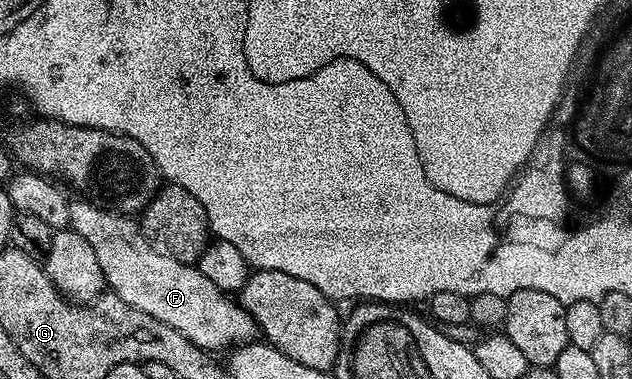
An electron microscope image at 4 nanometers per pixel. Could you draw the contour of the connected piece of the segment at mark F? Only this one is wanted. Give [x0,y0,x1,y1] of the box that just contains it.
[69,201,259,353]

